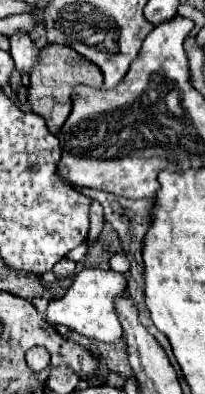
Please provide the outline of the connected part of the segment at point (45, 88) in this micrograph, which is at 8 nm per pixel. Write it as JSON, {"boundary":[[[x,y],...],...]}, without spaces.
{"boundary":[[[46,45],[40,51],[38,65],[30,71],[30,85],[28,85],[26,99],[32,107],[32,111],[46,119],[46,125],[54,135],[60,131],[60,127],[64,125],[64,121],[70,115],[70,109],[72,109],[70,95],[72,95],[74,85],[78,85],[78,83],[92,83],[94,89],[100,89],[102,87],[100,69],[94,67],[94,63],[90,63],[88,59],[84,59],[82,55],[78,55],[74,49],[70,49],[66,45]]]}

